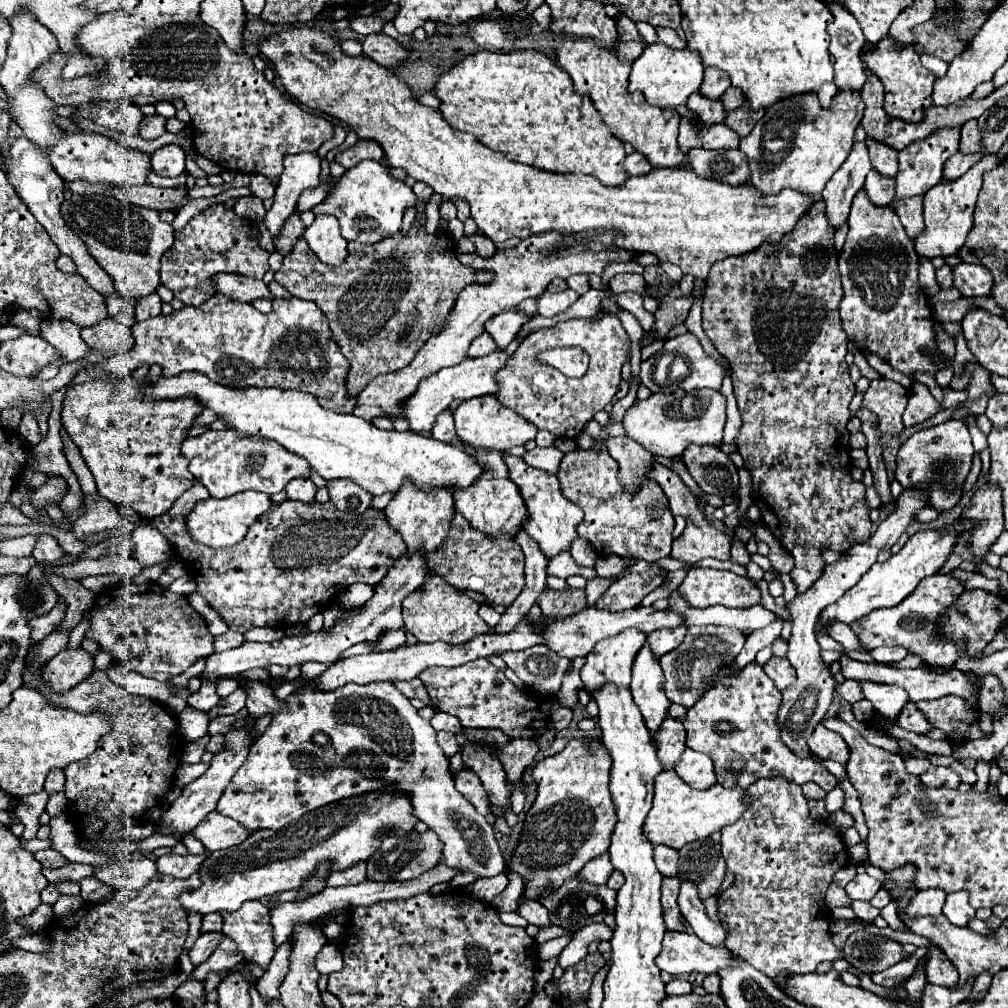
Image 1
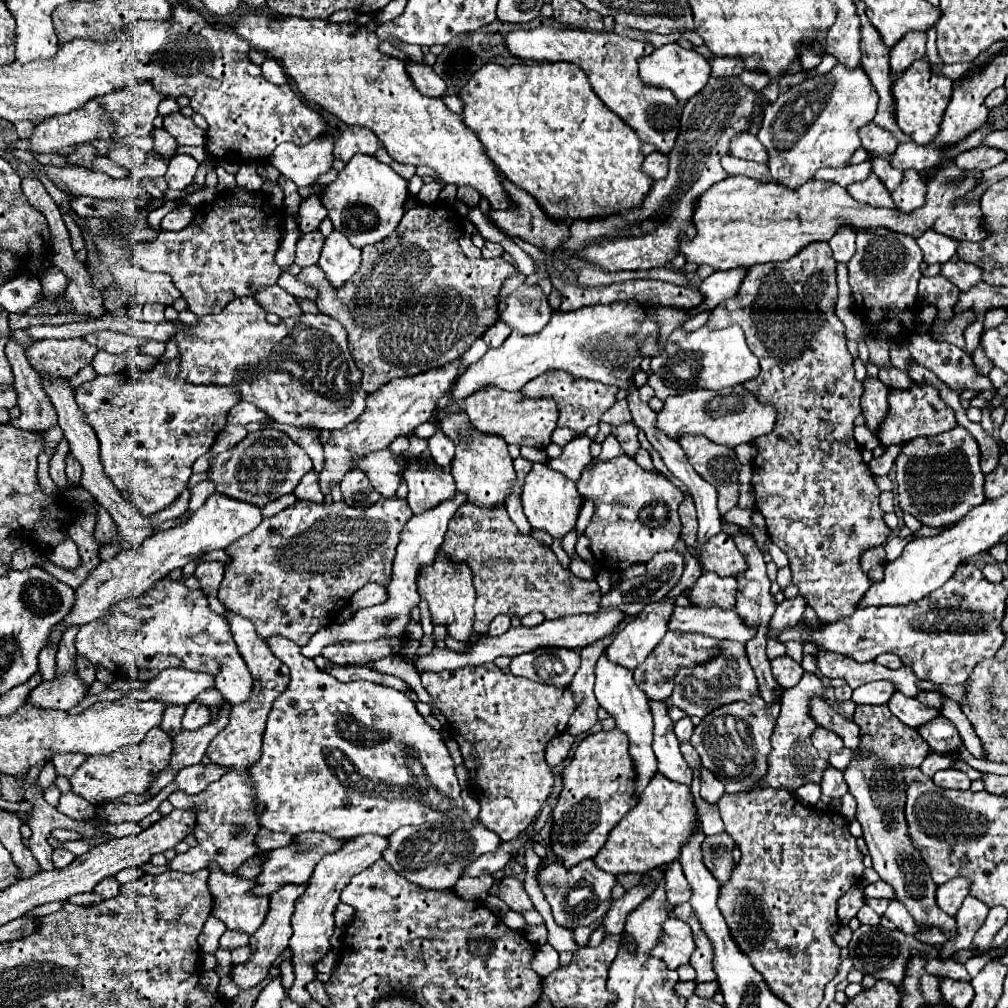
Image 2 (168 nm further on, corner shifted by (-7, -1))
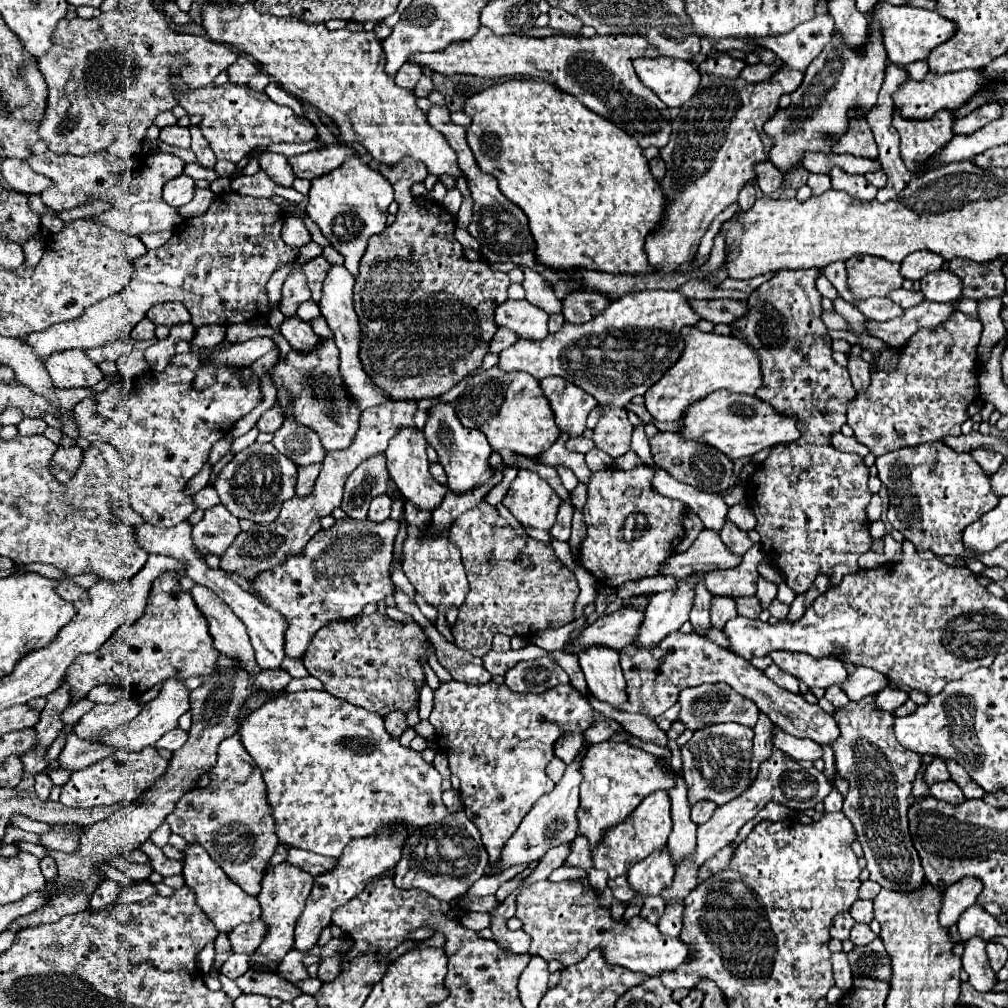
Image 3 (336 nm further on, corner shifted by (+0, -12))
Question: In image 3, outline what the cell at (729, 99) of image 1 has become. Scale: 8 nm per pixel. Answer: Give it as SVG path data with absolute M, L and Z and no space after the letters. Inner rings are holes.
M776 59L774 65L764 65L764 63L756 63L756 65L746 65L740 73L742 79L746 79L748 83L758 83L764 79L770 79L778 69L782 67L782 59Z

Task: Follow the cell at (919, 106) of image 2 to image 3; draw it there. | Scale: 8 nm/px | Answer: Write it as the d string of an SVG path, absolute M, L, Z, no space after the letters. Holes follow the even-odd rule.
M940 111L926 121L902 119L902 115L894 113L892 125L900 133L902 159L912 173L922 169L950 143L950 139L954 137L952 121L954 119L950 111Z

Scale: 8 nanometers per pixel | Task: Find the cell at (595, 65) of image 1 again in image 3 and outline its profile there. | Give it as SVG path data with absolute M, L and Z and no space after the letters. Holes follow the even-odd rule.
M488 27L462 43L450 43L442 51L410 55L410 63L428 67L444 77L462 73L484 79L498 77L528 77L542 79L556 85L560 91L574 95L590 111L606 117L614 125L632 135L642 149L656 145L658 149L670 137L670 111L668 107L638 79L632 61L636 57L658 57L658 49L650 45L644 35L552 35L534 39L526 35L494 35Z

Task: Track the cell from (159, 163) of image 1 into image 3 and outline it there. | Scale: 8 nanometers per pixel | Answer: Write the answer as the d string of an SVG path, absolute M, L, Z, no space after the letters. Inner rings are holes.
M180 175L178 179L172 179L164 187L164 201L174 207L186 205L194 197L194 179L188 175Z

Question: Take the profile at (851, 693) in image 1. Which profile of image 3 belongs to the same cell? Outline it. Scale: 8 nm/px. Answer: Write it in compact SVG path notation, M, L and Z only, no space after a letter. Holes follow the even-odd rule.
M886 687L884 691L880 691L880 693L876 695L878 707L880 707L882 711L890 711L890 713L892 713L894 709L898 709L902 703L906 703L906 699L908 699L906 691L894 689L894 687Z

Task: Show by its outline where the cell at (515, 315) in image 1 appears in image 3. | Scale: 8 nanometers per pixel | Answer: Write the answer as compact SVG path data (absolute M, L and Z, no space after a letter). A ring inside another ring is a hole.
M508 299L496 307L496 325L510 327L526 339L544 339L548 335L548 317L546 311L534 307L526 299Z

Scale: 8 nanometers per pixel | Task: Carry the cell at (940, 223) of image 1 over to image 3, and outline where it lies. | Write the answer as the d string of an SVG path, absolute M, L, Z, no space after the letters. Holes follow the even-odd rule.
M918 251L914 255L908 255L902 265L900 265L900 273L904 279L912 279L912 281L918 281L922 279L924 275L932 273L932 271L938 271L942 267L944 259L934 255L932 251Z

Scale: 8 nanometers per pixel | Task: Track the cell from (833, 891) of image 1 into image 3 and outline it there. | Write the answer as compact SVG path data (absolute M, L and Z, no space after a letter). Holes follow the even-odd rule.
M848 913L836 915L832 927L830 927L830 937L838 941L846 941L850 937L850 929L854 927L854 919Z

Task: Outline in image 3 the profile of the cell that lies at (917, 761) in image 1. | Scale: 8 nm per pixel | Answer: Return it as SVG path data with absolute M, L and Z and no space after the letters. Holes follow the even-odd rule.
M934 759L934 761L930 763L930 767L926 769L924 779L926 779L928 785L934 785L934 783L940 783L940 781L950 779L950 773L948 773L948 767L946 767L946 761L944 761L944 759Z

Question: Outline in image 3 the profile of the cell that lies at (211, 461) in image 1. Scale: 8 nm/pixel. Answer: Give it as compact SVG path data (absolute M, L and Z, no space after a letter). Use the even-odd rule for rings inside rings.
M252 443L242 449L216 477L214 487L220 495L220 503L238 519L250 519L256 523L270 523L278 517L282 503L292 499L296 493L296 465L286 459L278 449L268 443Z

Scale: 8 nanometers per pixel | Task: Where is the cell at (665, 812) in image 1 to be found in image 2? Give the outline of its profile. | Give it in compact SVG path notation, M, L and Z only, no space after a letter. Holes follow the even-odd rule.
M653 776L653 784L645 788L637 806L613 828L609 840L601 848L601 852L593 858L593 862L611 874L623 872L647 872L657 864L667 864L679 858L681 848L689 842L691 834L701 828L701 814L695 806L691 786L673 782L667 776Z

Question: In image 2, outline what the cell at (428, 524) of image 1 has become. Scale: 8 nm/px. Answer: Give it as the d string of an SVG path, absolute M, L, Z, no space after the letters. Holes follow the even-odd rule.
M429 462L429 468L419 468L419 466L407 468L403 478L409 486L409 494L407 494L409 508L415 514L427 512L455 496L451 470L441 468L433 462Z

